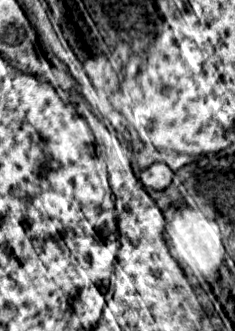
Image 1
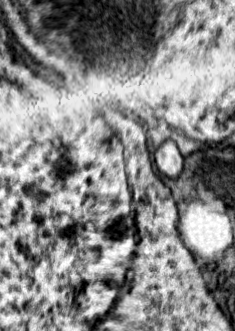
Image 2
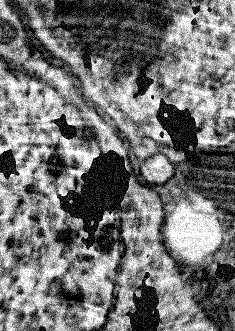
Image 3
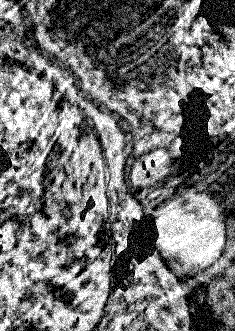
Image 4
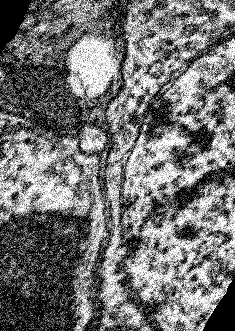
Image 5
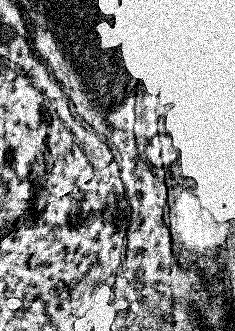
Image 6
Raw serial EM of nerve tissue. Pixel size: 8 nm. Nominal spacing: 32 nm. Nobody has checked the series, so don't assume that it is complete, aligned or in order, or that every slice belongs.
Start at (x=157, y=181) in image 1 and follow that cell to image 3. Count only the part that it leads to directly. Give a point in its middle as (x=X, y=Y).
(x=158, y=171)

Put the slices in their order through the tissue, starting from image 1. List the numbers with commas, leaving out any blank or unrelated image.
1, 2, 3, 4, 5, 6

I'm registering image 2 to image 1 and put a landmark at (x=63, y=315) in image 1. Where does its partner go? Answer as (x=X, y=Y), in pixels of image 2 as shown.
(x=70, y=310)

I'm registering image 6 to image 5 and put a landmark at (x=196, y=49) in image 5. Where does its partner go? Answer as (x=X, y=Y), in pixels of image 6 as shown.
(x=119, y=290)

